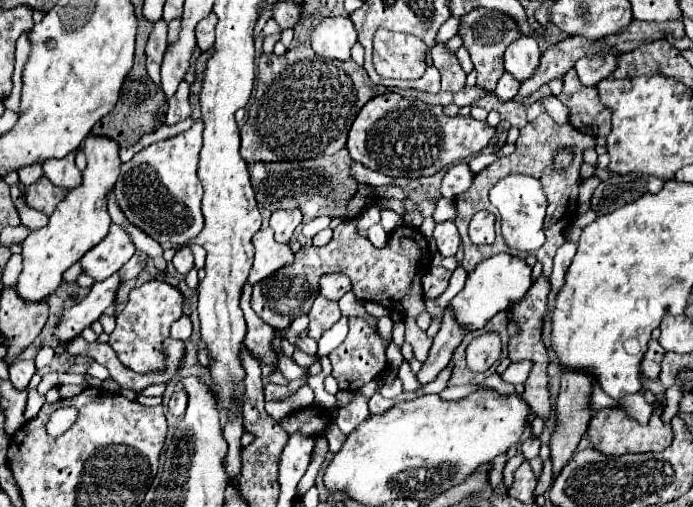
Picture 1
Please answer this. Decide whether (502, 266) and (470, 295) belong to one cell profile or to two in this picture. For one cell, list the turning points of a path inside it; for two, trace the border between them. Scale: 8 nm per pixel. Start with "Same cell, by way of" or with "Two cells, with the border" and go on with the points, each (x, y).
Same cell, by way of (489, 281)

